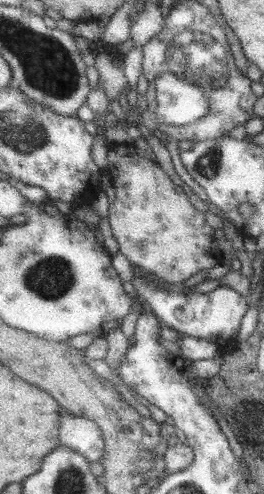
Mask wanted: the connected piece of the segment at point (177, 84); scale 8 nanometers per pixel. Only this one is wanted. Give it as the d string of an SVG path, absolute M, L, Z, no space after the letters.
M160 73L156 86L156 118L160 123L189 125L210 112L210 97L207 93L177 73Z

